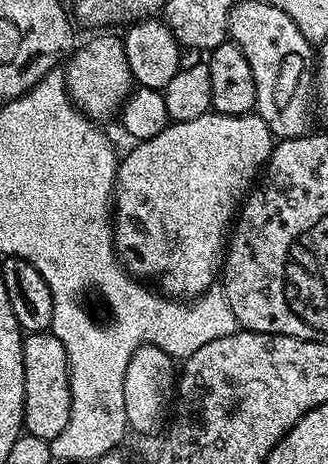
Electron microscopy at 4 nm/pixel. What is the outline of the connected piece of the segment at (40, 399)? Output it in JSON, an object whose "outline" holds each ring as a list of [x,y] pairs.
{"outline":[[[53,332],[27,333],[22,339],[22,355],[24,356],[22,425],[25,433],[51,442],[53,438],[60,436],[60,432],[64,432],[64,424],[68,424],[68,416],[72,412],[70,361],[64,352],[64,344],[60,344],[60,340]]]}

